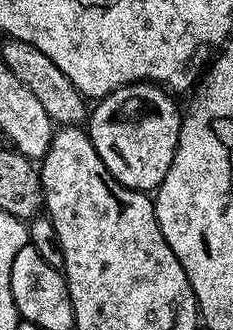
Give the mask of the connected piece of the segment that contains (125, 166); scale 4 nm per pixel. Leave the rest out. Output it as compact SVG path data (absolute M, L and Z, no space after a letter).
M131 83L99 100L89 112L86 125L91 143L107 171L122 185L150 193L160 187L177 152L182 113L163 86Z

